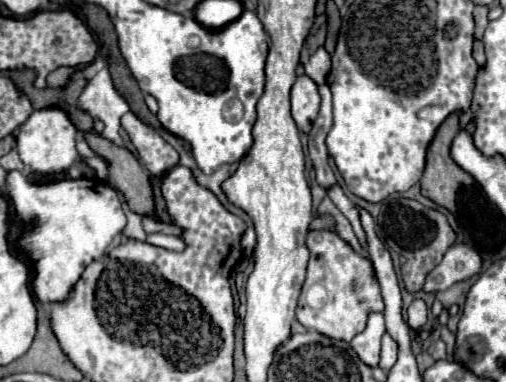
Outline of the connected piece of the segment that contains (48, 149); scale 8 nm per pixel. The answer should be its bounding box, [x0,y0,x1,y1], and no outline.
[17,106,77,174]

